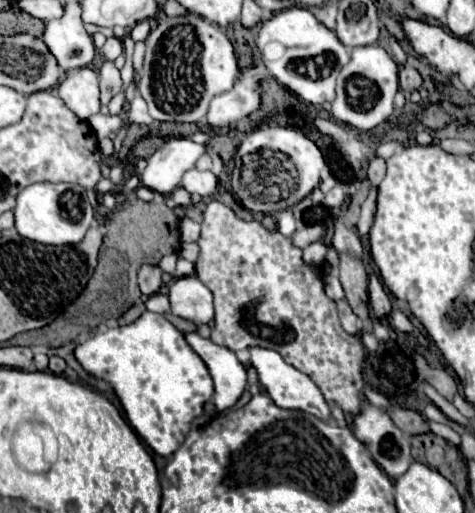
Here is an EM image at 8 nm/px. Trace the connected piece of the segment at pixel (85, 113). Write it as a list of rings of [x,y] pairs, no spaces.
[[[85,68],[77,74],[67,76],[59,84],[59,98],[63,104],[73,110],[81,120],[89,120],[101,110],[101,90],[95,70]]]

